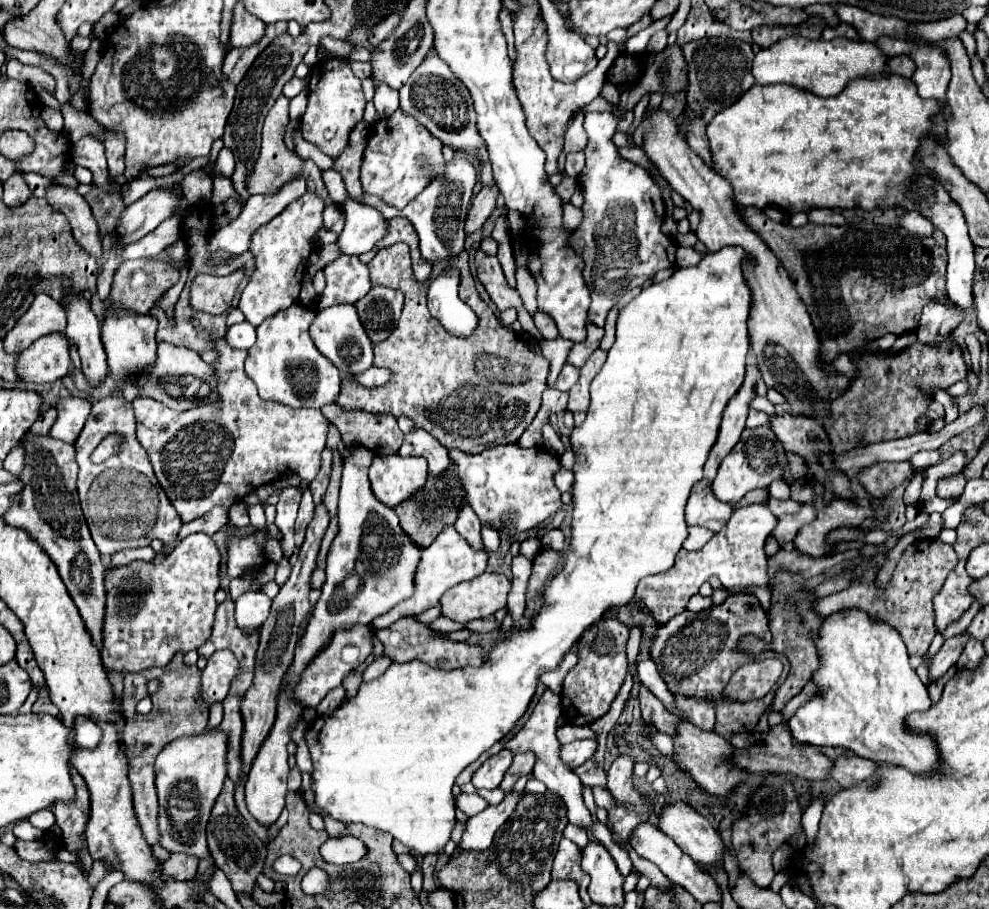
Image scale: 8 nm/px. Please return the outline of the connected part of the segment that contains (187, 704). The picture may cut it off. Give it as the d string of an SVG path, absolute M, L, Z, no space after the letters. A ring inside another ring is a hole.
M177 652L169 666L163 668L147 668L141 672L125 674L125 690L123 690L123 714L125 714L125 730L123 730L123 746L125 756L129 760L129 782L133 790L133 808L143 830L143 836L149 844L159 842L157 830L157 792L155 792L155 758L161 748L179 736L199 734L207 728L209 708L201 700L201 670L197 666L187 666L183 662L183 652ZM151 678L161 680L161 688L155 694L147 694L147 682ZM143 698L151 698L153 710L147 716L135 712L135 706Z

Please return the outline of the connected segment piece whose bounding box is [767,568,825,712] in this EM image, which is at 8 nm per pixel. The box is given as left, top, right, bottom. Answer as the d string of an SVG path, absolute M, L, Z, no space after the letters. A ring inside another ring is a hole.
M779 568L775 572L773 590L771 590L771 606L767 610L769 628L771 628L771 634L773 634L773 644L771 646L773 646L773 650L783 652L791 662L791 672L789 672L785 684L781 684L781 688L777 690L773 706L771 706L775 712L781 712L783 706L795 694L801 692L801 688L811 680L813 672L819 668L817 634L819 634L819 628L825 622L825 616L815 612L817 602L819 602L819 596L811 588L805 588L805 578L803 576L791 572L791 570L785 570L785 568Z

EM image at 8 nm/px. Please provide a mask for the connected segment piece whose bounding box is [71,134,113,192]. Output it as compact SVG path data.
M87 134L81 138L71 152L71 160L77 166L85 166L93 172L93 182L99 184L101 190L113 190L113 184L109 182L109 176L105 174L107 170L107 158L105 158L105 146L99 142L95 136Z

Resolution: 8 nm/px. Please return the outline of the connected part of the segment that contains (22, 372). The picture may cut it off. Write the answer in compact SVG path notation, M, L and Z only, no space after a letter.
M53 332L21 352L17 372L27 382L55 382L69 374L71 352L63 332Z

